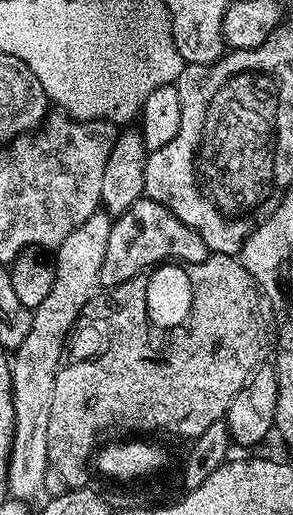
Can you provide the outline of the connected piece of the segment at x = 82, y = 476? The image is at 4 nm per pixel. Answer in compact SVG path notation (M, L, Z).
M210 253L207 260L188 263L186 269L191 286L193 286L193 320L191 320L191 326L185 330L185 339L182 340L180 345L164 347L151 342L150 337L147 335L147 327L145 327L145 310L141 310L141 294L145 291L146 279L143 277L140 282L137 282L132 278L127 280L129 286L123 283L112 287L117 291L117 294L114 294L111 289L109 290L109 293L113 296L113 302L117 302L117 306L113 306L113 314L97 314L97 318L101 318L101 324L91 329L93 342L97 345L97 355L93 359L85 358L82 362L73 362L70 366L65 364L58 369L57 379L55 380L55 392L51 392L51 420L47 423L47 448L49 449L50 463L55 464L55 474L57 470L58 476L66 482L64 484L66 487L81 488L88 483L85 481L89 478L91 459L99 446L97 433L100 430L113 430L118 426L121 430L162 430L165 434L178 434L179 437L186 438L186 440L197 438L210 424L215 424L224 419L226 412L229 410L231 400L235 400L238 392L252 379L257 367L270 357L271 351L275 346L273 308L269 305L265 295L261 293L261 289L257 287L257 282L251 276L251 272L247 272L247 268L241 263L240 257L231 254Z

